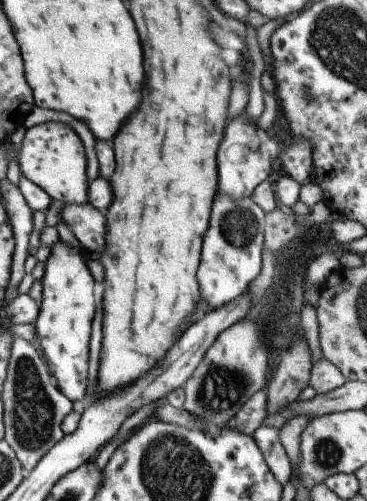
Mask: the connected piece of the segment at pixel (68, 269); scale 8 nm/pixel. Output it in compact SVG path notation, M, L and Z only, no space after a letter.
M61 241L52 244L44 261L44 273L40 280L41 302L34 329L38 345L44 355L44 363L50 376L56 379L60 393L70 401L81 401L86 393L88 375L88 339L94 319L92 277L84 265L82 249L71 248Z

